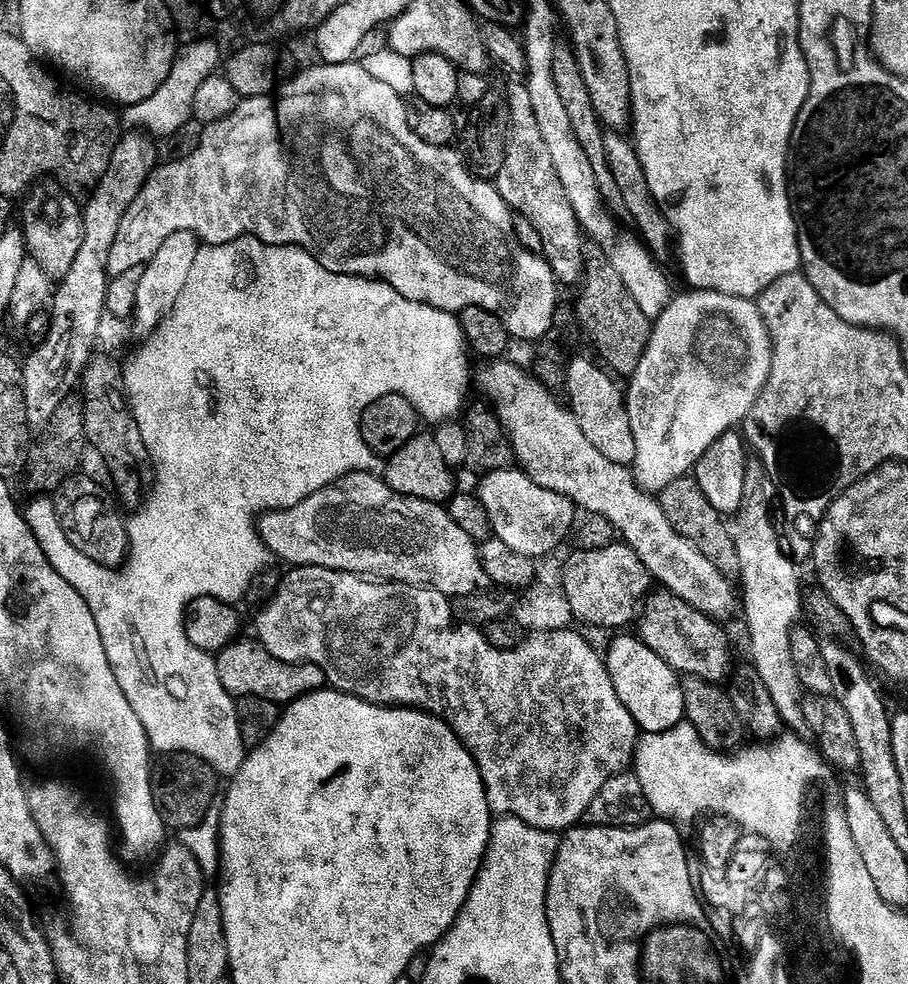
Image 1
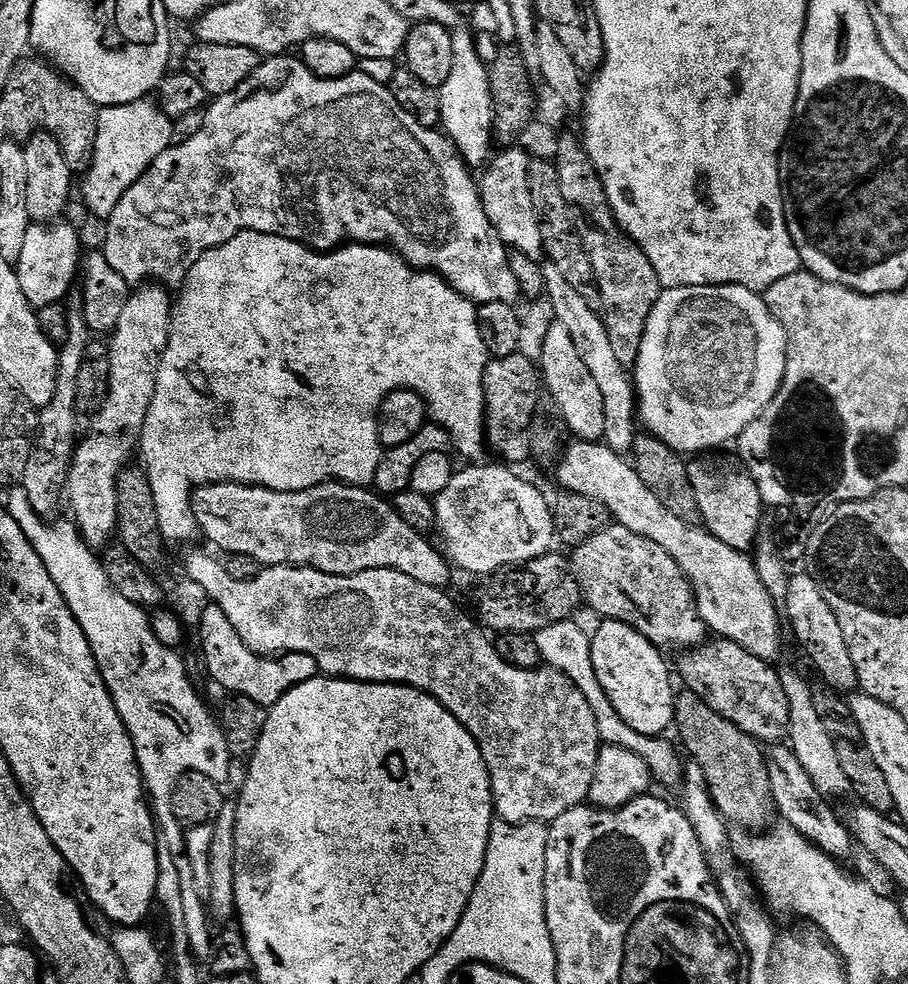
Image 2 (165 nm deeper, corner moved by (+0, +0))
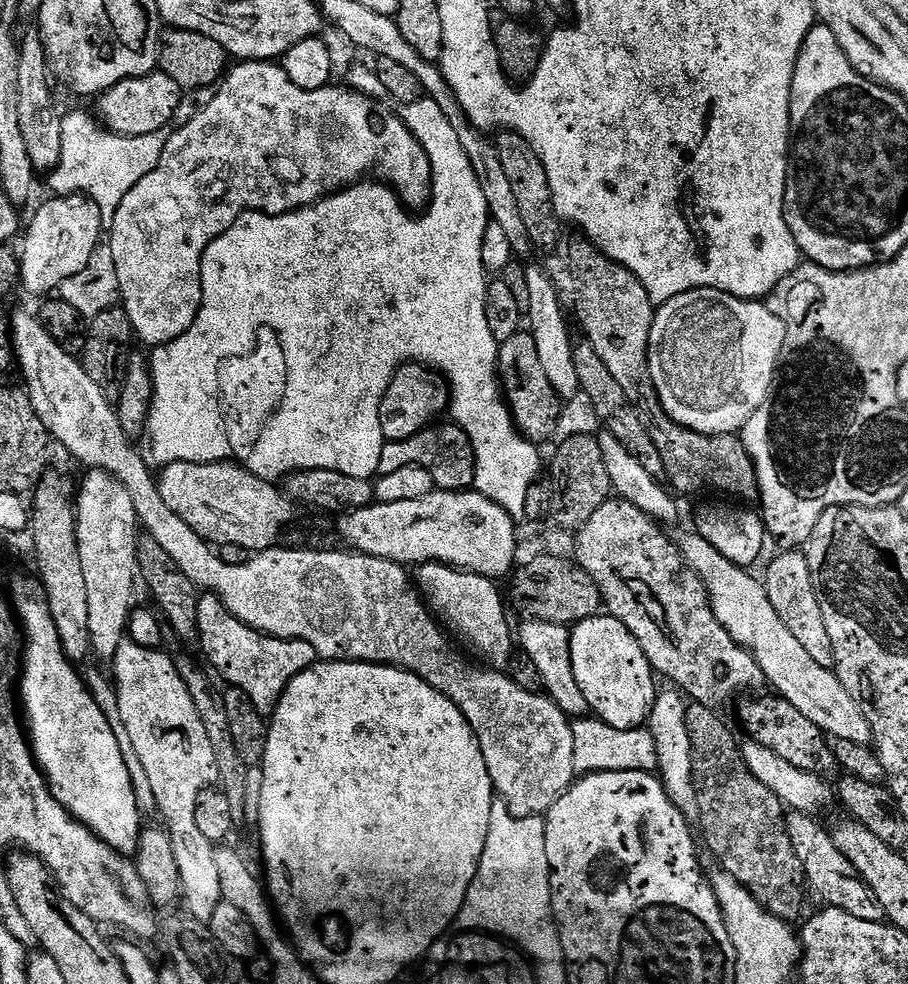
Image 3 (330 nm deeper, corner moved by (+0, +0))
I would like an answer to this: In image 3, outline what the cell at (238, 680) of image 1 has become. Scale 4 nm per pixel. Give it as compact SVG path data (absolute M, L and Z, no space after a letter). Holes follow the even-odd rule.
M204 594L197 602L198 644L204 647L204 656L216 667L225 685L242 690L250 702L265 718L276 711L282 694L298 674L302 674L318 657L310 642L283 640L281 636L268 636L230 614L230 610L217 596Z

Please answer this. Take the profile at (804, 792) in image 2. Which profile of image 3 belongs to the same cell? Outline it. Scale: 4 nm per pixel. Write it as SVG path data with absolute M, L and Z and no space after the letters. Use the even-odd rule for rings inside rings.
M795 810L787 813L788 833L794 842L794 850L798 860L802 862L807 883L824 899L825 905L846 910L846 914L854 914L854 918L862 918L866 922L881 922L885 919L882 902L874 894L874 890L860 876L854 862L838 848L831 831L816 821L815 815Z

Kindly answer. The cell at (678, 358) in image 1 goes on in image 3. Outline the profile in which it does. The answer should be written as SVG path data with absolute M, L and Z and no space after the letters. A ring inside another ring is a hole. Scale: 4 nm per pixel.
M695 288L670 298L670 302L655 309L648 351L650 374L660 395L660 405L677 424L704 436L739 433L754 410L766 402L776 380L785 342L784 324L769 310L767 303L743 300L717 288Z

